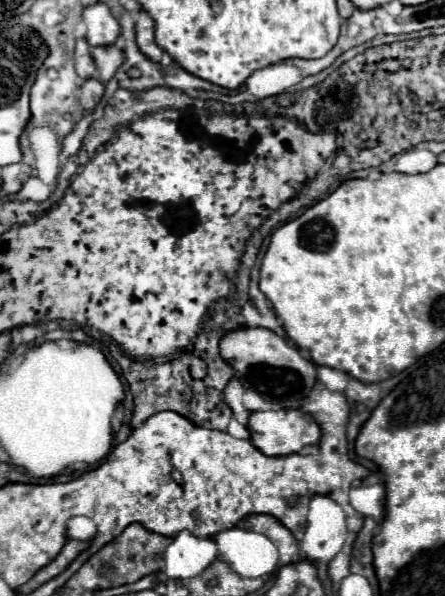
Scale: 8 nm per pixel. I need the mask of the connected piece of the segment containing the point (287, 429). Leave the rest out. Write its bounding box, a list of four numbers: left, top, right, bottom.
[247,409,321,455]

